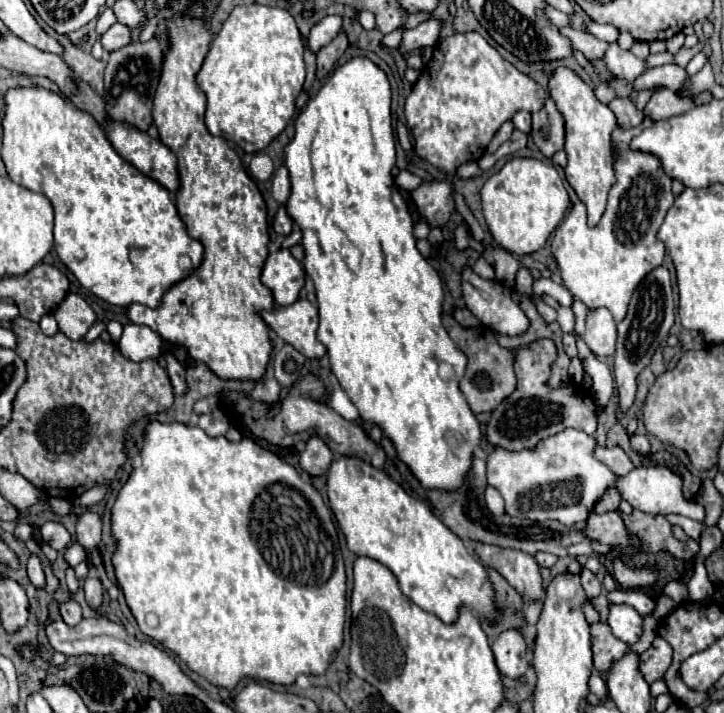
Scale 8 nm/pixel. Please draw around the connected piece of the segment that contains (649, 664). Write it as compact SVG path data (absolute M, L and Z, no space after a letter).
M657 636L651 648L641 654L641 672L649 684L659 680L667 672L667 668L671 666L671 654L671 646L661 636Z

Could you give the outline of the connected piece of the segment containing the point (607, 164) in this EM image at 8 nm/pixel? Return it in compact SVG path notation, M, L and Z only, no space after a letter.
M557 68L555 74L549 80L549 94L555 100L559 112L565 116L565 154L567 154L567 166L565 176L571 188L577 192L579 200L587 208L587 224L593 228L599 224L607 194L611 186L615 184L615 170L613 170L613 158L611 158L611 132L617 126L615 114L609 110L609 106L601 104L593 90L569 68Z

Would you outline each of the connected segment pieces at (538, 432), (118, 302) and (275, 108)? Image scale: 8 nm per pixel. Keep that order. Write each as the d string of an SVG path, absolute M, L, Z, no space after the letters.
M543 338L537 340L535 344L513 350L513 354L515 354L517 388L505 402L501 402L493 410L485 432L487 440L505 450L523 450L523 448L535 448L539 440L555 436L565 428L577 428L593 436L597 430L597 404L591 392L587 392L581 386L553 390L547 384L551 374L551 362L557 356L555 344Z
M19 86L19 88L9 88L3 98L5 98L5 116L3 116L3 122L1 122L1 126L3 126L1 158L5 162L9 178L13 182L17 182L19 186L25 186L33 192L43 192L51 200L51 204L55 208L55 250L57 250L57 256L61 258L61 262L75 274L75 278L79 280L79 284L83 288L87 288L89 292L93 292L95 296L99 296L101 300L105 300L109 304L115 304L115 306L121 306L121 308L127 308L127 304L133 304L133 302L145 304L149 308L159 306L159 300L161 300L163 292L167 292L167 288L171 288L173 284L177 284L179 280L189 276L201 264L201 258L203 258L203 246L201 246L201 242L193 240L185 232L185 226L183 226L183 222L177 214L177 208L173 204L171 194L161 184L157 184L149 176L141 174L135 166L125 162L115 152L115 148L111 146L105 130L97 124L97 120L89 112L73 106L65 96L61 96L57 92L51 92L47 88L41 88L41 86L31 86L31 88L21 88Z
M249 4L235 6L229 18L223 22L221 32L211 42L211 50L197 72L197 86L207 98L205 126L213 136L235 142L245 152L261 152L273 138L277 138L287 122L295 114L295 98L305 82L305 62L303 62L303 38L293 16L283 8Z

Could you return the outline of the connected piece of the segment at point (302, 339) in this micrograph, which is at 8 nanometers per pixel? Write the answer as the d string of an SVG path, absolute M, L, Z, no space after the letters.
M297 300L285 308L277 306L275 310L261 312L259 316L279 338L285 340L285 344L291 344L307 358L321 358L327 352L317 340L317 306L309 300Z

